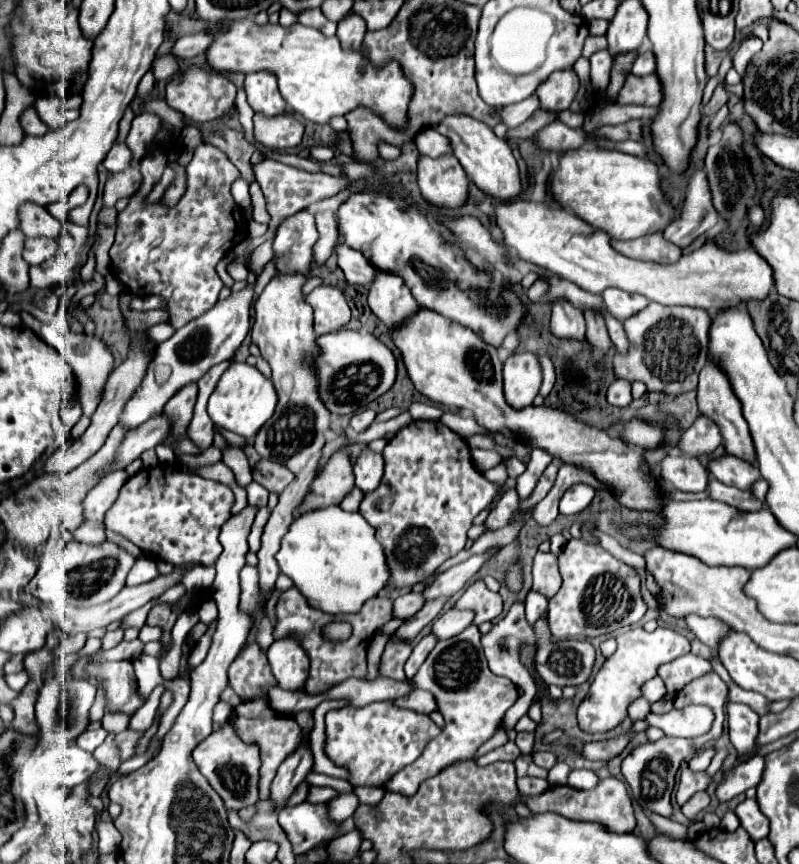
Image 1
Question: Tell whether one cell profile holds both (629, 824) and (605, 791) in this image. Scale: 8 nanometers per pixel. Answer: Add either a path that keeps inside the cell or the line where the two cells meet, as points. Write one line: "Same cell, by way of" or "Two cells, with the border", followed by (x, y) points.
Same cell, by way of (615, 823)

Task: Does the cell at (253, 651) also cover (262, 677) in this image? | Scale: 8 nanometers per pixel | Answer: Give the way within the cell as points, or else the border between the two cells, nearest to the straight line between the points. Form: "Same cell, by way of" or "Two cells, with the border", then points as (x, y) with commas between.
Same cell, by way of (260, 678)

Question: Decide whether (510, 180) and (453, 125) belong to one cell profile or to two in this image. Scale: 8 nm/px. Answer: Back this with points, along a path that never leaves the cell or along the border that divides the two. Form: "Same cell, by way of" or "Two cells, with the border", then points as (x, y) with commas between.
Same cell, by way of (487, 153)

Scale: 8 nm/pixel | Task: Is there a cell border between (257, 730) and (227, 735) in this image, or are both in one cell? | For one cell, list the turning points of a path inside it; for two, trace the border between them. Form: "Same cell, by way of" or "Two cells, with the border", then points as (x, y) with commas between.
Two cells, with the border (230, 720), (235, 723), (245, 743), (256, 743), (260, 747), (262, 767), (260, 768), (259, 799)

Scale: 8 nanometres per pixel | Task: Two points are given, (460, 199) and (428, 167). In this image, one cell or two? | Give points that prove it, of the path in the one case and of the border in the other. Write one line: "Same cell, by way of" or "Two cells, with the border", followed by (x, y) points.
Same cell, by way of (439, 175)

